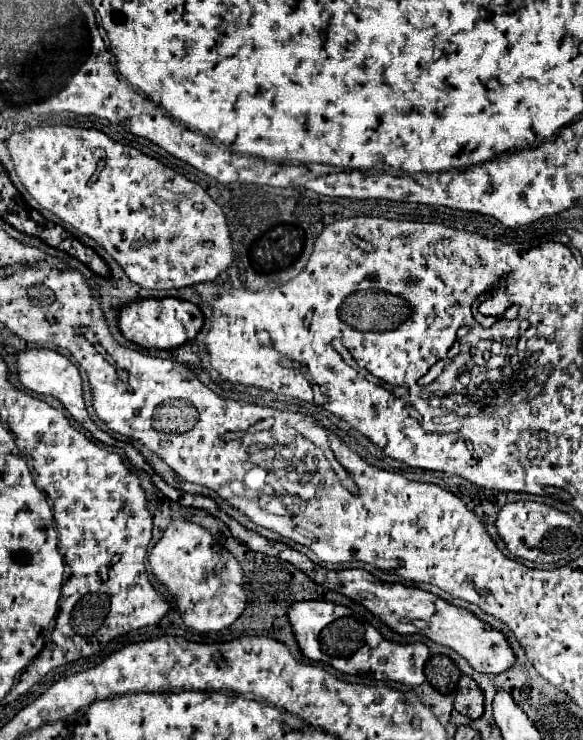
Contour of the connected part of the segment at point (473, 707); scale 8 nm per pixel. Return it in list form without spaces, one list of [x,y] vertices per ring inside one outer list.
[[[461,676],[457,684],[455,708],[467,718],[479,718],[483,714],[483,692],[469,676]]]

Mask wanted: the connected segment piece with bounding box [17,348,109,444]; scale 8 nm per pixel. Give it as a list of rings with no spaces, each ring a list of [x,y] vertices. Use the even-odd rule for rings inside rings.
[[[29,348],[29,350],[23,350],[17,354],[17,374],[19,374],[19,382],[37,392],[37,394],[45,394],[45,396],[53,396],[57,398],[67,410],[69,414],[79,422],[83,424],[99,442],[103,444],[109,444],[109,434],[99,430],[91,420],[89,420],[89,414],[87,414],[87,408],[83,404],[83,390],[81,390],[81,376],[79,376],[79,370],[65,358],[61,356],[59,352],[55,350],[47,350],[47,348]]]

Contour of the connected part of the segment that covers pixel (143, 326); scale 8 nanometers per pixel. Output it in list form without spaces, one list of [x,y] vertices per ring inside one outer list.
[[[147,298],[147,300],[135,300],[127,306],[119,308],[119,330],[125,336],[125,340],[135,342],[143,348],[157,348],[157,350],[171,350],[179,348],[191,338],[197,336],[197,332],[203,326],[203,314],[199,306],[177,300],[177,298]]]

